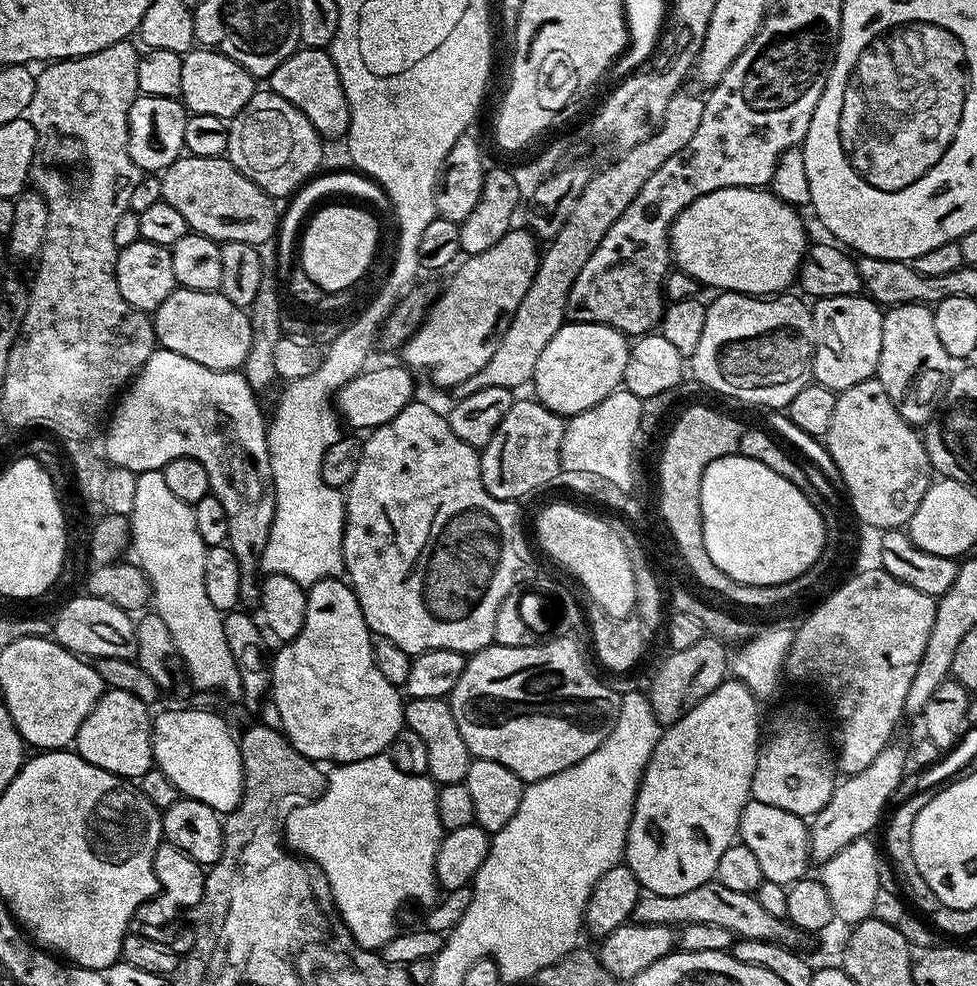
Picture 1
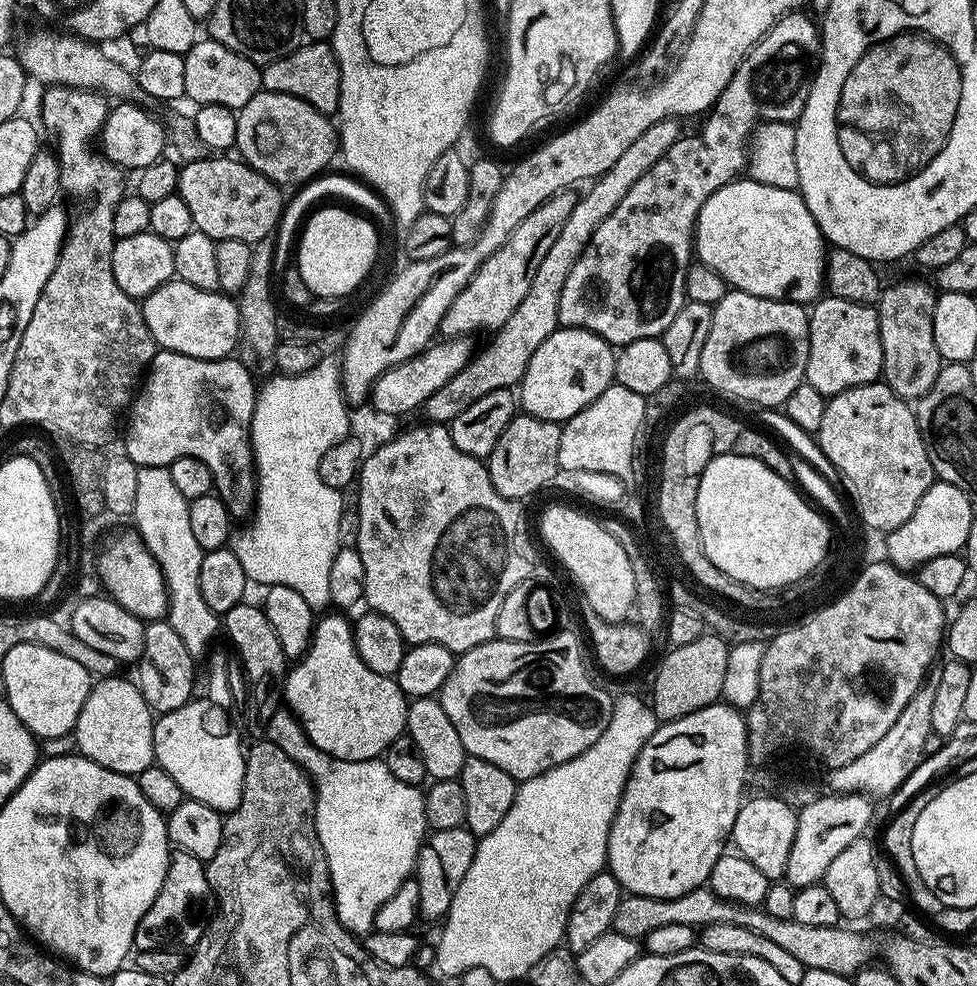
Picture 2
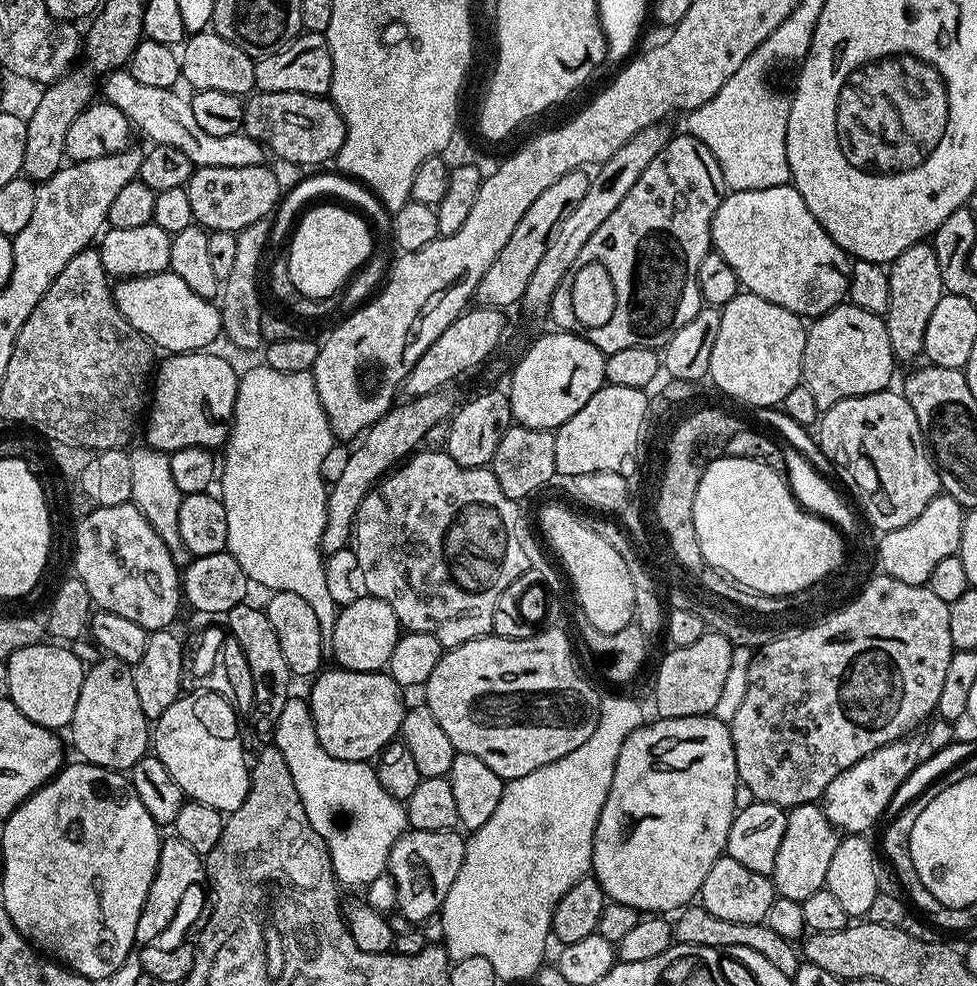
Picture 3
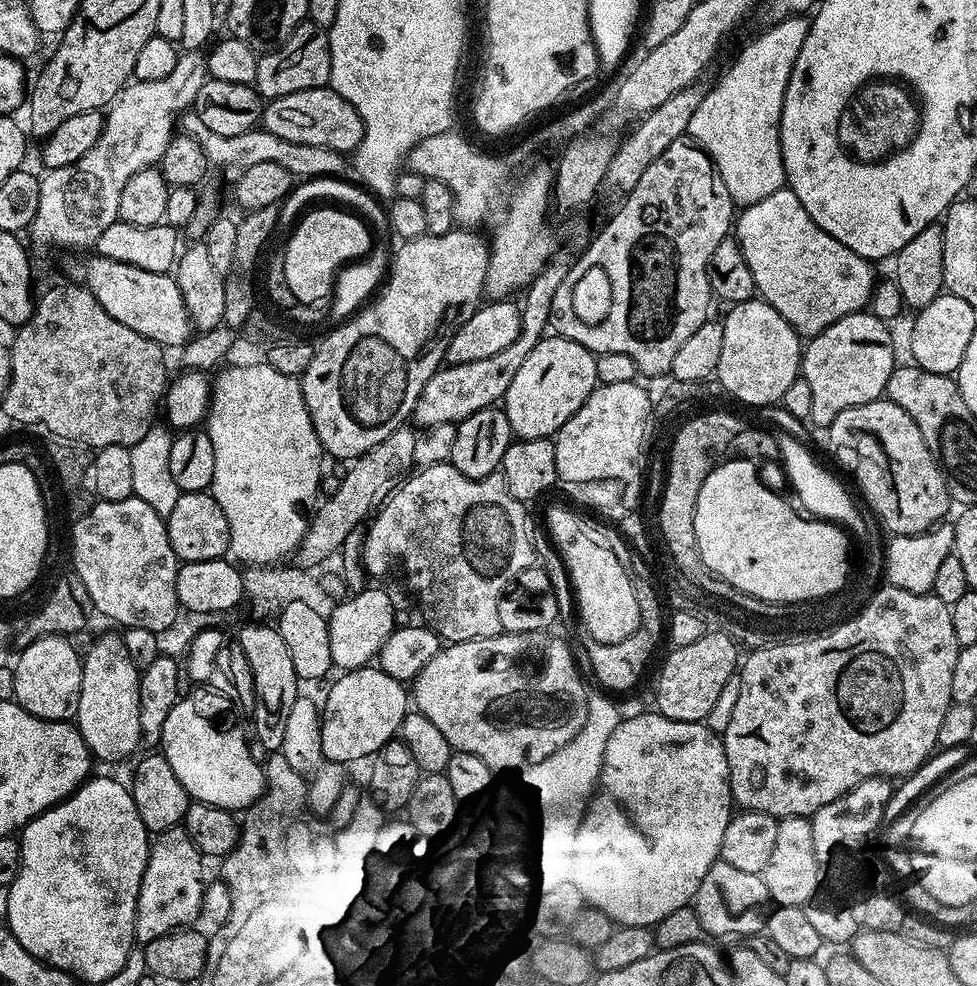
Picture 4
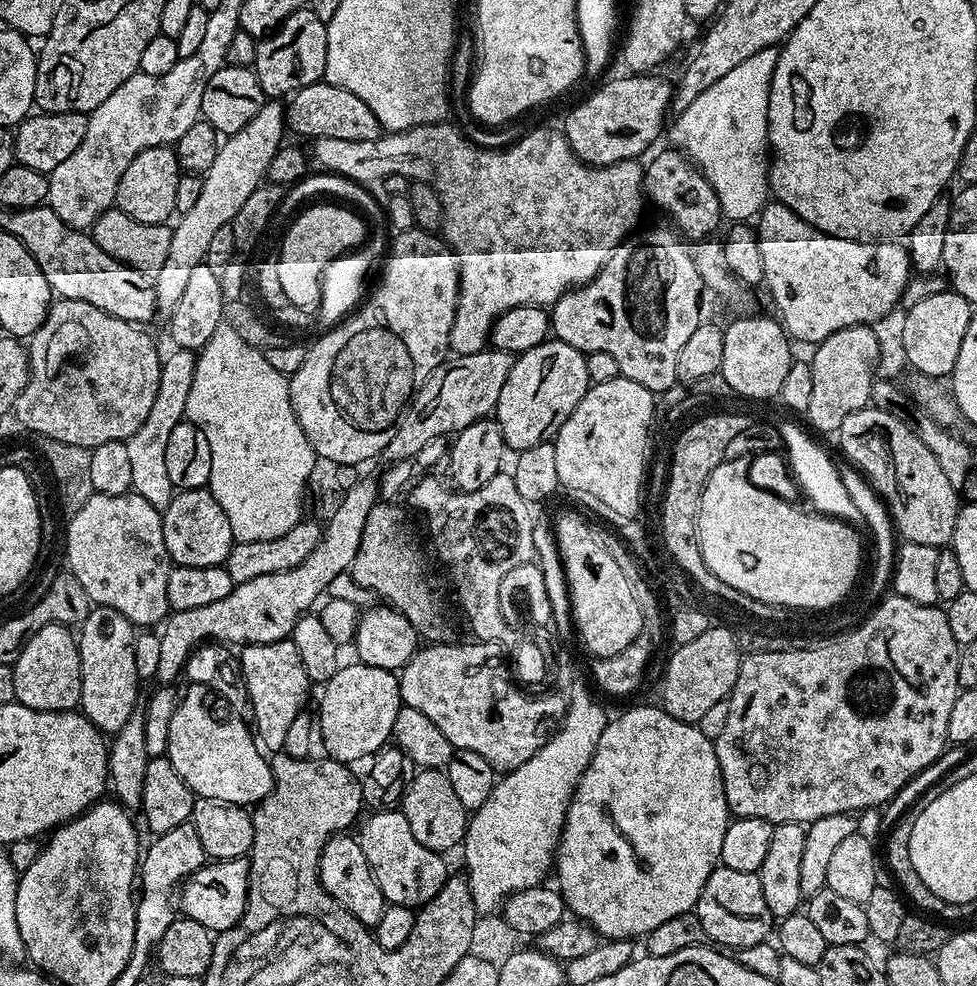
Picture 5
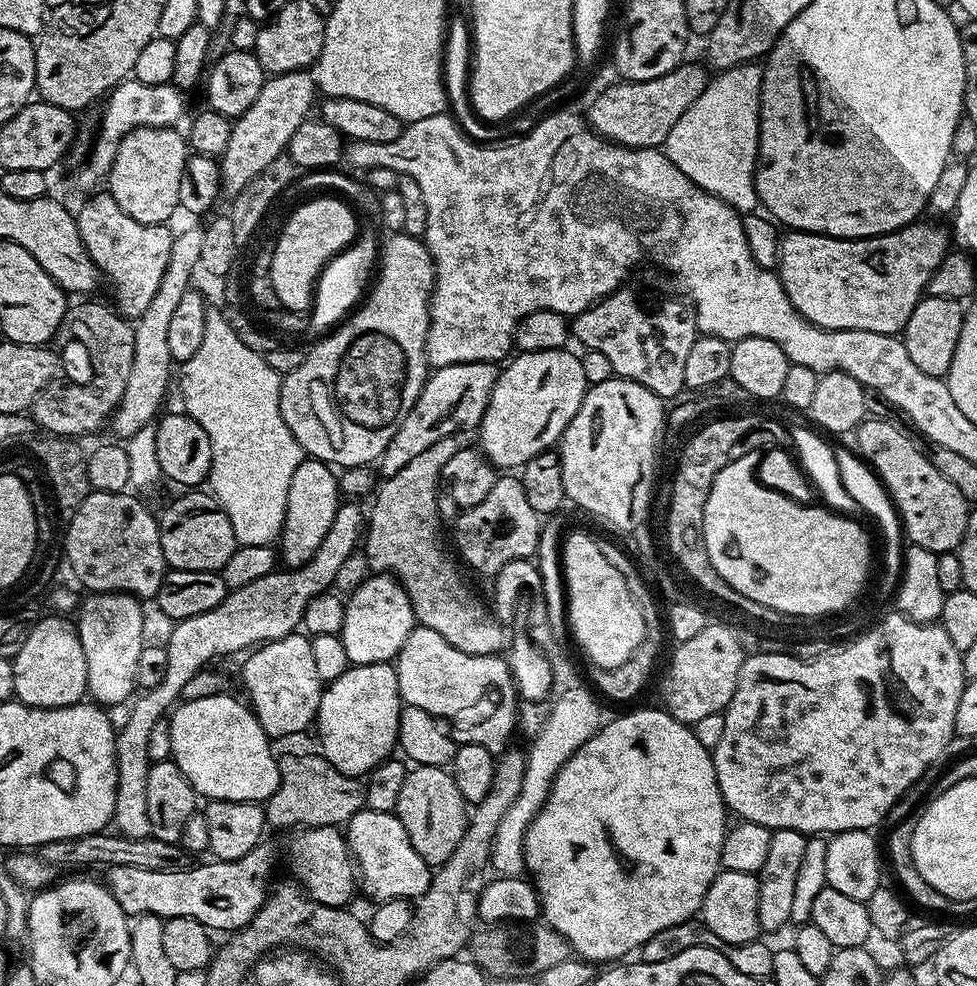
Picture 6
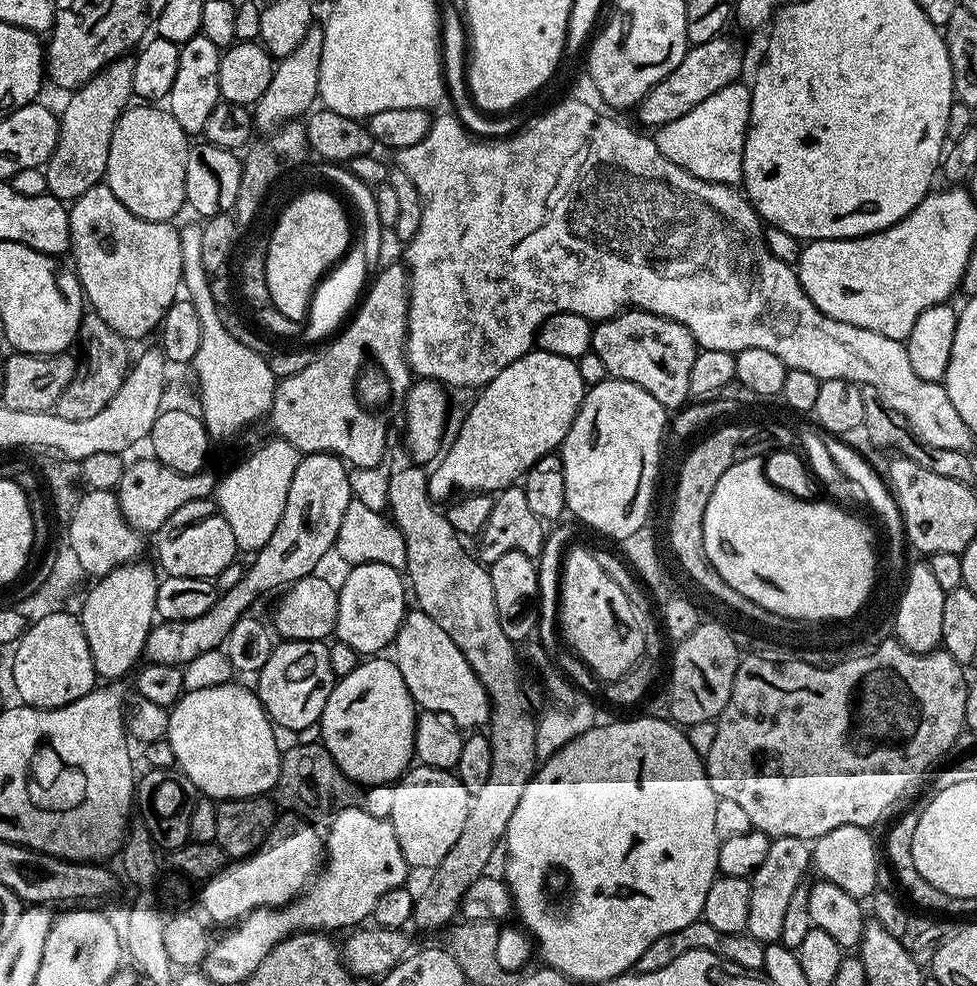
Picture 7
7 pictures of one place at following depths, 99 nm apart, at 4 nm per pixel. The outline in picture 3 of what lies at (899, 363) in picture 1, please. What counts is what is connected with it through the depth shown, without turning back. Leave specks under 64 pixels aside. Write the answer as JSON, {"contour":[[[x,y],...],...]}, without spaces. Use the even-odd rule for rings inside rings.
{"contour":[[[921,242],[904,248],[888,268],[888,285],[890,286],[890,306],[882,317],[886,326],[886,334],[890,334],[892,355],[897,361],[912,360],[924,350],[926,326],[930,322],[930,314],[934,314],[934,306],[944,295],[942,270],[938,266],[936,251],[931,243]]]}

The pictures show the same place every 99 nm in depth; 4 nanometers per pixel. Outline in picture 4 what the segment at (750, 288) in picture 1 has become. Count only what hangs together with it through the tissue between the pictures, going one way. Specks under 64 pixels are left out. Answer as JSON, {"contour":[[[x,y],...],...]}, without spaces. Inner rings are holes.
{"contour":[[[785,186],[770,194],[770,198],[762,198],[762,202],[747,205],[741,212],[744,213],[741,216],[739,213],[734,220],[734,238],[740,244],[742,258],[746,258],[746,266],[750,266],[750,274],[754,274],[759,299],[774,306],[774,310],[778,310],[778,314],[782,314],[782,318],[786,318],[801,337],[817,336],[826,330],[826,326],[838,322],[838,318],[863,312],[869,307],[872,287],[878,279],[878,273],[872,269],[873,261],[854,254],[850,246],[842,246],[831,232],[818,227],[810,214],[806,214],[806,206],[798,202],[798,194]]]}

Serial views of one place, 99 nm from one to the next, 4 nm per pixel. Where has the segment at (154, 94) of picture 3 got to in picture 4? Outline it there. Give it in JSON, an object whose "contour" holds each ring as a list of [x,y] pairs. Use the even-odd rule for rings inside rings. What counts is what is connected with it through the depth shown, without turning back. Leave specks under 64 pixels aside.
{"contour":[[[189,110],[179,117],[179,127],[183,135],[193,136],[206,150],[209,165],[220,168],[236,168],[243,170],[250,166],[258,166],[258,162],[274,162],[284,169],[290,170],[294,178],[339,177],[344,168],[345,153],[335,152],[326,146],[306,146],[302,142],[289,142],[287,138],[278,138],[278,134],[270,134],[262,126],[246,130],[246,134],[214,134],[214,130],[206,130],[202,118],[194,110]]]}

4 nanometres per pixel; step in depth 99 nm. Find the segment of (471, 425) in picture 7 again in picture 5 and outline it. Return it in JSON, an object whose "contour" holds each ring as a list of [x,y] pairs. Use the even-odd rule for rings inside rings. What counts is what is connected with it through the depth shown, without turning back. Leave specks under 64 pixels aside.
{"contour":[[[549,338],[534,346],[534,350],[519,353],[510,370],[510,378],[506,378],[506,386],[502,386],[494,413],[505,445],[521,453],[530,446],[551,441],[578,402],[582,402],[589,387],[585,353],[574,350],[574,346],[566,346],[566,342]]]}

